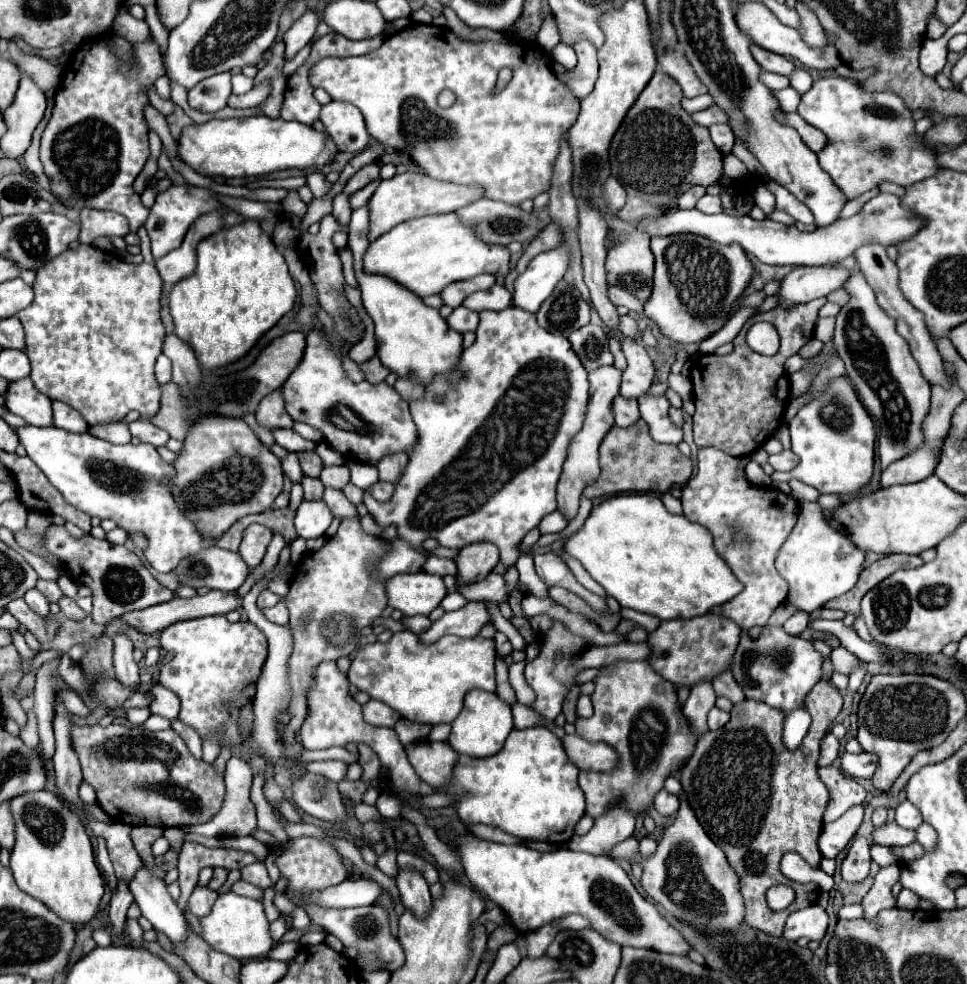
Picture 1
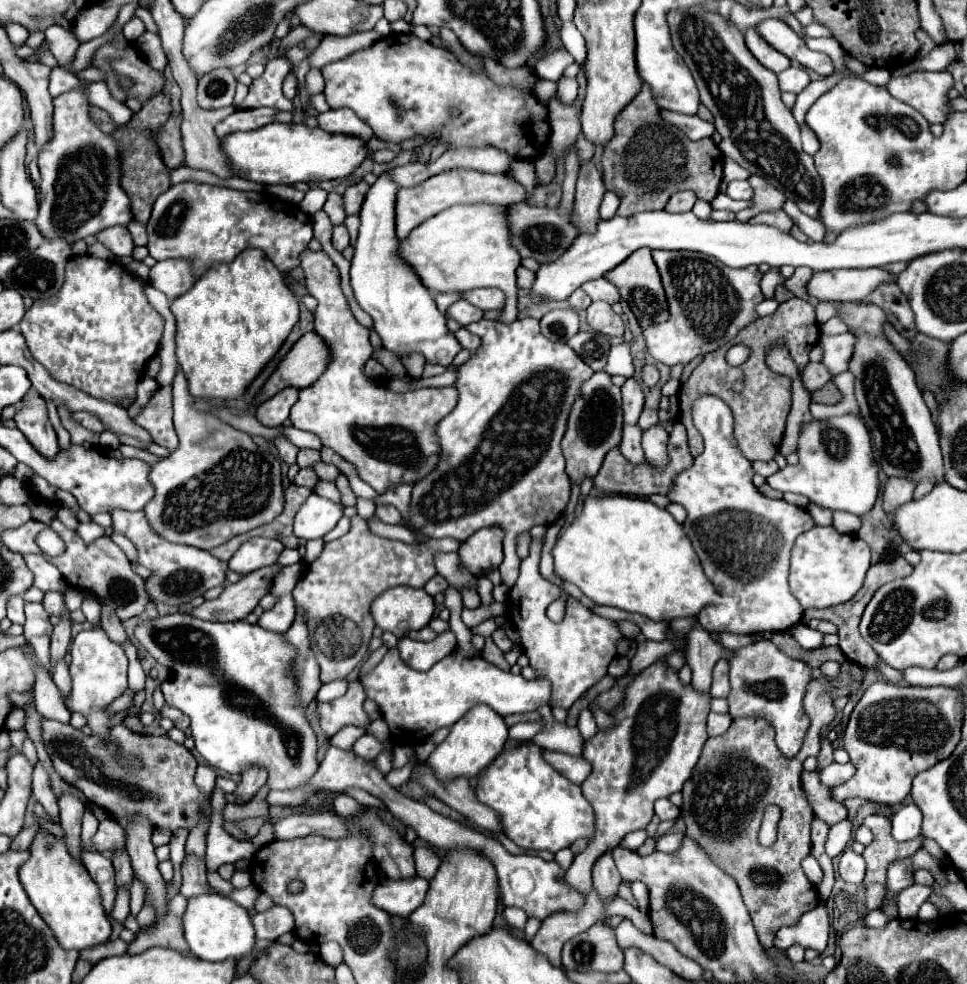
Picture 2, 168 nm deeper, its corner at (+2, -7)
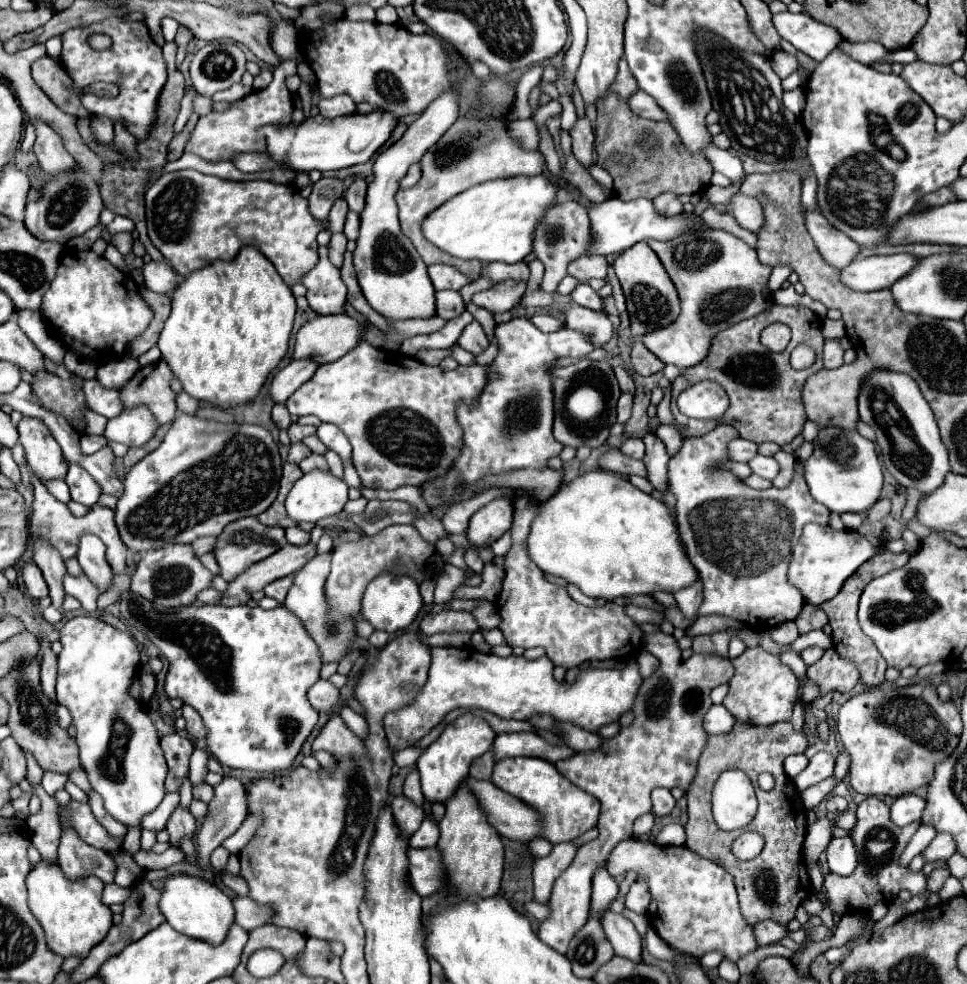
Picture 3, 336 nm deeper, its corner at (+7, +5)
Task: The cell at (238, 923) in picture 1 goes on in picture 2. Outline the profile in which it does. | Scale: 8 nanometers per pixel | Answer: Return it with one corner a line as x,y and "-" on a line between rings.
208,894
188,900
182,926
184,926
184,938
196,958
208,962
222,962
222,960
242,960
254,954
256,932
252,926
252,918
246,908
238,906
234,900
226,896

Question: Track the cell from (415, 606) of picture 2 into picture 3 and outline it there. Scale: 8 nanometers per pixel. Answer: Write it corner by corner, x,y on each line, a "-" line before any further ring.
379,574
373,582
369,582
361,600
361,616
375,630
383,630
387,634
405,630
417,618
421,608
423,608
423,600
419,594
419,584
405,574

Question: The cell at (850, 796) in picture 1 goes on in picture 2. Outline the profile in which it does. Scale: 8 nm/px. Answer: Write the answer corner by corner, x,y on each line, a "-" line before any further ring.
804,772
802,774
802,786
808,792
808,798
812,802
814,814
822,822
826,822
828,826
832,826
832,824
848,818
848,808
832,798
830,788
826,788
826,786
820,784
816,772

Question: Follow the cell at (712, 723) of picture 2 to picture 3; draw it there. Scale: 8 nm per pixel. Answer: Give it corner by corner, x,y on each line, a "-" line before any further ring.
711,706
711,710
705,714
703,726
707,734
729,734
733,730
735,718
729,714
725,706

